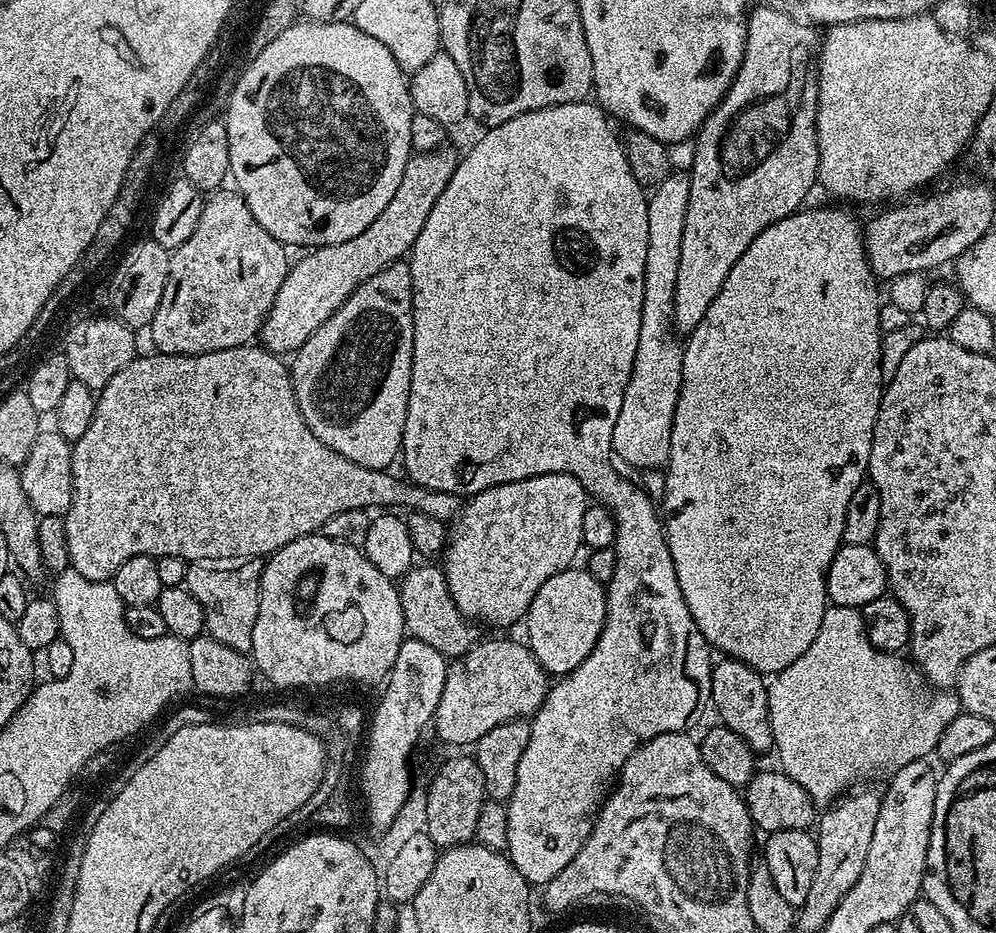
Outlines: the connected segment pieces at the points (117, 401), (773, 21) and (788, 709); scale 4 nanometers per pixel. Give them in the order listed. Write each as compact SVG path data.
M243 344L230 350L214 350L197 356L152 356L137 355L131 360L106 386L99 389L94 406L94 418L90 418L90 426L86 426L86 434L72 444L72 469L74 470L74 498L70 510L65 514L66 546L70 550L68 563L82 578L91 580L111 581L118 566L122 562L130 562L130 558L139 556L177 556L185 562L235 562L253 558L267 558L282 546L294 542L303 536L319 533L324 527L326 518L334 518L342 510L351 508L371 509L371 504L381 504L384 510L400 509L430 514L430 518L448 522L460 515L462 511L461 497L453 492L430 490L426 486L418 486L407 479L395 480L388 476L387 471L363 468L350 458L342 458L334 450L330 450L306 426L306 418L302 418L302 410L298 410L298 402L292 389L292 374L287 363L284 364L279 355L268 351L263 346Z
M780 8L751 9L742 66L732 79L727 94L705 115L708 117L700 133L695 133L690 202L686 206L686 226L682 226L682 250L674 286L672 322L677 333L687 334L696 329L706 310L710 310L710 302L714 302L718 290L722 290L726 274L730 274L734 262L746 254L746 246L774 222L801 211L803 200L811 194L812 187L817 187L820 155L816 111L820 93L818 53L822 36L816 33L819 31L811 23L788 12Z
M831 605L822 614L822 626L818 626L818 634L814 642L810 642L810 650L806 650L806 654L802 654L798 662L790 662L786 670L775 673L768 684L768 717L770 726L774 730L774 756L780 759L779 767L783 772L790 778L794 778L794 782L798 782L798 786L802 786L806 794L810 794L813 804L827 806L832 801L839 800L853 786L871 781L868 780L871 776L880 776L883 772L888 774L910 762L925 759L929 755L927 752L931 753L935 749L938 738L942 736L942 730L946 730L946 726L954 722L954 718L962 711L959 699L952 694L947 696L948 694L944 690L934 690L933 685L924 679L920 669L909 663L903 655L879 652L868 641L861 609Z

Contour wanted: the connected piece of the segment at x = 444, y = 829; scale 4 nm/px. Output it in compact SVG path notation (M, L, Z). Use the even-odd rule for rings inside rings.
M471 755L456 756L446 761L441 768L437 767L435 773L438 779L426 784L428 797L424 800L423 827L440 850L473 843L478 830L478 814L482 814L482 806L488 794L482 769Z

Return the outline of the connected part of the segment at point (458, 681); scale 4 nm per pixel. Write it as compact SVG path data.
M483 640L448 665L446 686L442 686L442 698L438 698L434 717L437 738L448 744L475 745L482 734L494 730L494 726L502 726L502 722L535 716L548 696L549 673L534 658L527 643Z

